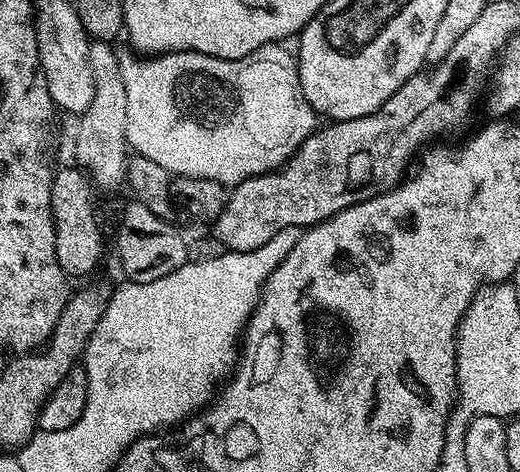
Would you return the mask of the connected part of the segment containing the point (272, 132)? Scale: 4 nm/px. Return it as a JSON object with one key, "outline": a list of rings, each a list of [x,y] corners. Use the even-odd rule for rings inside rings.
{"outline":[[[267,42],[260,46],[252,54],[248,54],[239,60],[221,60],[212,58],[208,54],[199,52],[164,52],[153,58],[139,58],[133,51],[126,50],[119,55],[120,74],[124,74],[124,90],[128,97],[128,130],[126,131],[127,145],[137,155],[144,158],[152,158],[159,166],[174,176],[191,176],[192,178],[204,178],[212,182],[220,182],[227,186],[233,186],[244,182],[253,176],[259,176],[265,172],[272,172],[282,167],[289,160],[296,149],[304,143],[313,132],[316,131],[316,114],[312,106],[304,98],[304,90],[300,86],[300,74],[298,73],[298,61],[295,53],[290,52],[278,42]]]}

